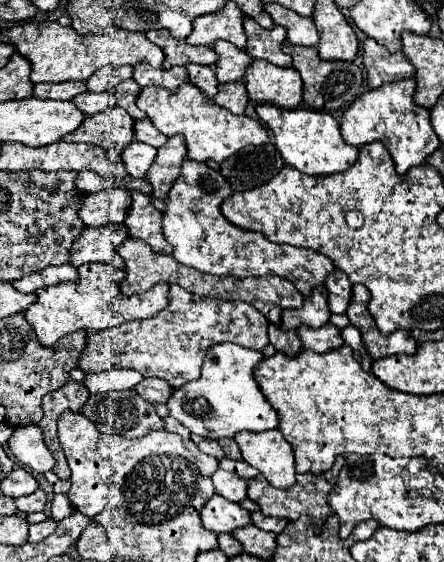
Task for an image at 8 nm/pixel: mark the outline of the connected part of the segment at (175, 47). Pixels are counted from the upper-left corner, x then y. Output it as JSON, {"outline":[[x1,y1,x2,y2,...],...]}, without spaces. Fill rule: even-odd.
{"outline":[[167,29,159,31,147,31,147,39,155,45,159,45,165,53,163,67,173,67,173,65,187,65,187,63,197,63,197,65,215,65,217,55,213,53,211,47,193,47,181,39,173,39]]}

